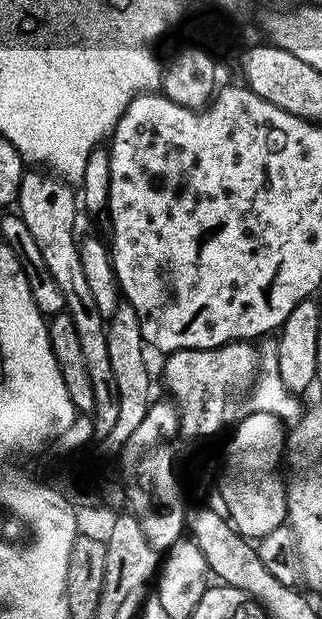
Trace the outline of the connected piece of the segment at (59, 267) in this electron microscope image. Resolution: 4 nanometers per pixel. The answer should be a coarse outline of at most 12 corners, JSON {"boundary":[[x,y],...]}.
{"boundary":[[23,170],[16,214],[64,296],[92,385],[94,435],[116,425],[107,320],[74,239],[67,180]]}

